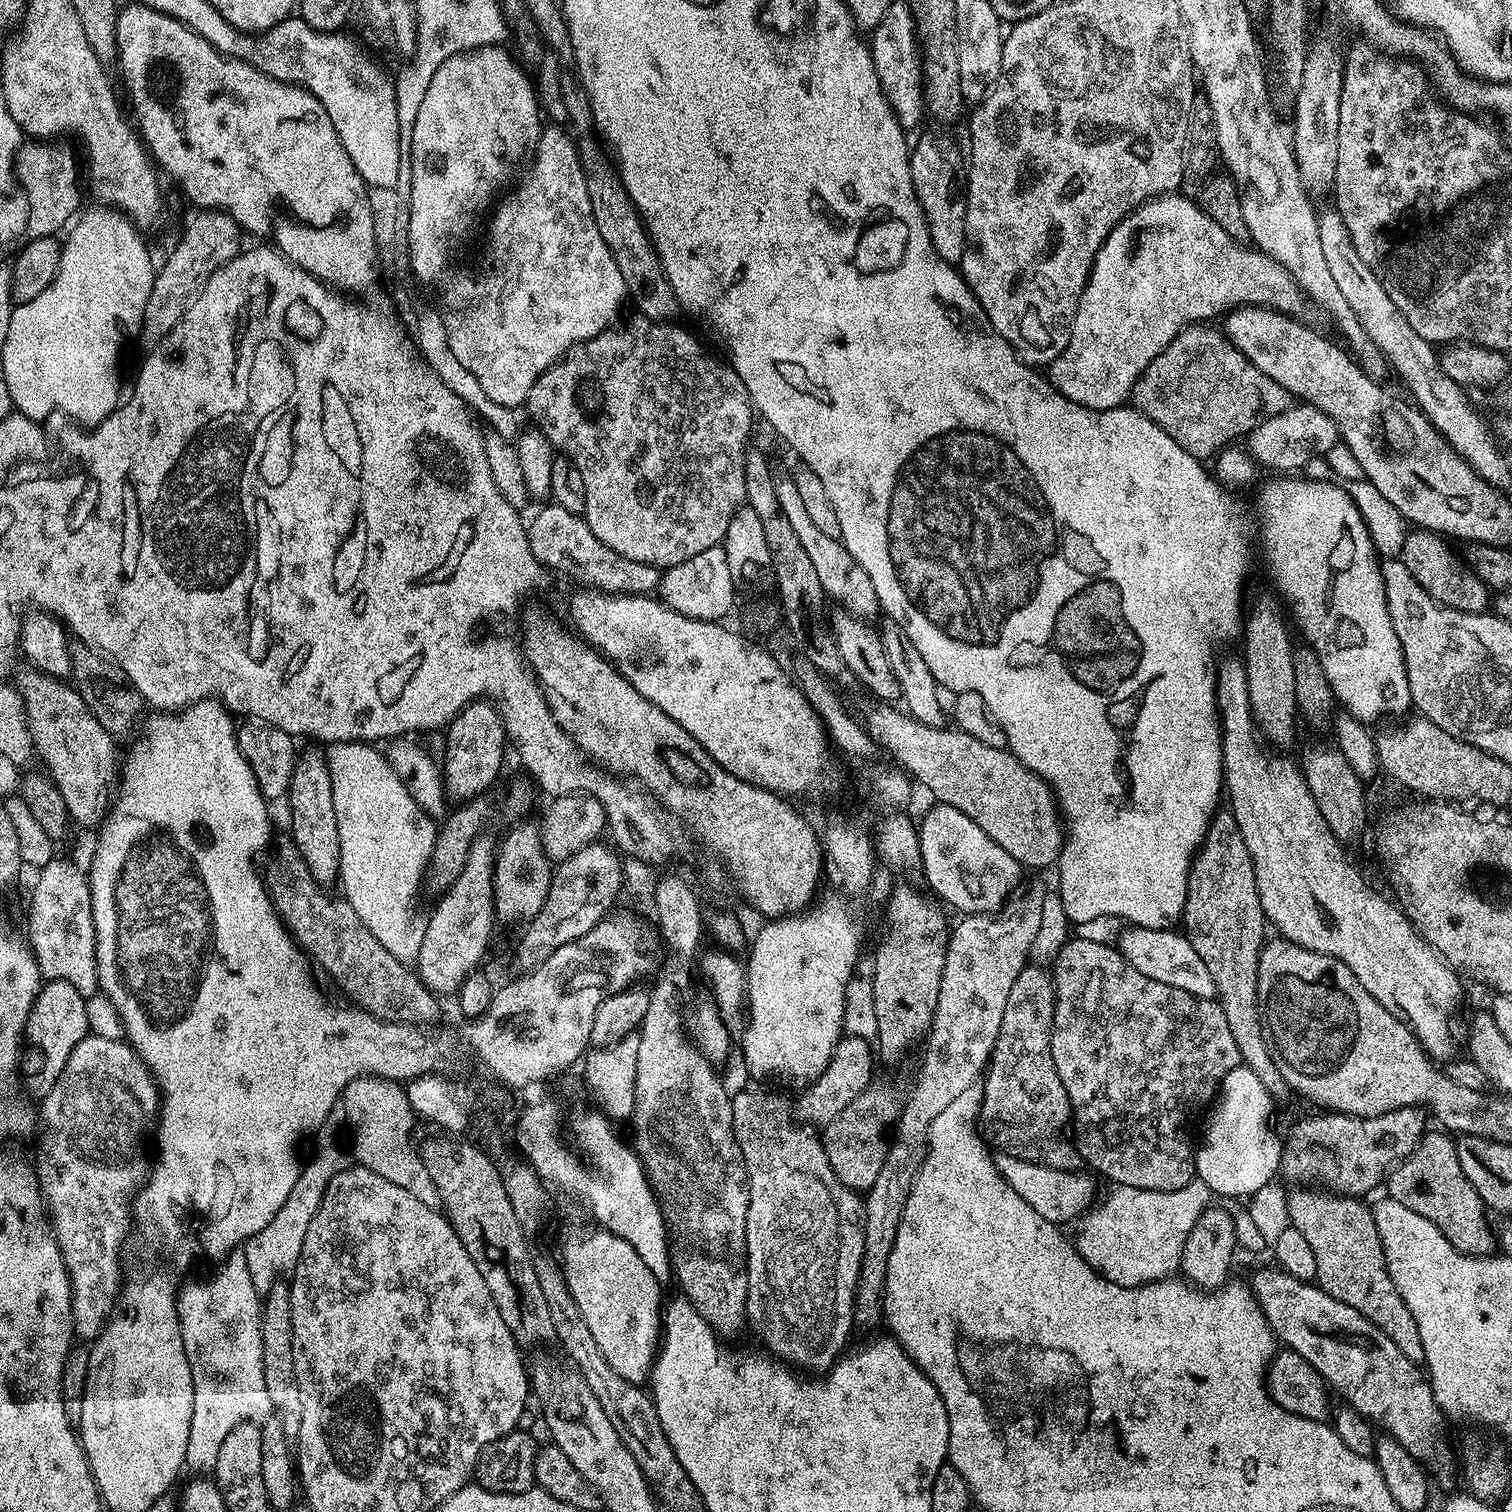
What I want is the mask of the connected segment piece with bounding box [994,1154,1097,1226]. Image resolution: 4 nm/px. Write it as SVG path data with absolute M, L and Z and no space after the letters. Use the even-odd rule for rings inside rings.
M1007 1154L997 1155L994 1163L996 1169L1000 1171L1001 1178L1015 1190L1018 1198L1022 1198L1022 1202L1030 1202L1030 1206L1034 1206L1034 1210L1038 1210L1038 1214L1042 1214L1042 1218L1046 1218L1052 1224L1071 1225L1093 1207L1097 1199L1096 1184L1087 1171L1051 1168L1045 1164L1035 1164L1032 1160L1020 1160Z

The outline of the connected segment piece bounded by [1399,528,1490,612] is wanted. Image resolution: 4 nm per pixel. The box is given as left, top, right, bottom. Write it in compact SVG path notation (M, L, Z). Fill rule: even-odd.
M1426 528L1409 531L1399 559L1414 574L1414 578L1440 604L1463 612L1483 612L1490 604L1490 589L1461 557L1456 557L1453 545L1441 533Z

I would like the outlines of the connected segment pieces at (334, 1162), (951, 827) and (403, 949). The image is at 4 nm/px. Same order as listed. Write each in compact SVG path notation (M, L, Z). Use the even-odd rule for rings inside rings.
M324 1144L320 1153L312 1161L305 1163L300 1169L298 1182L290 1190L290 1198L282 1202L282 1210L274 1214L274 1218L258 1234L244 1241L242 1251L246 1258L246 1266L250 1266L250 1276L254 1278L254 1286L261 1294L268 1293L276 1284L281 1283L283 1272L291 1273L300 1263L302 1246L306 1242L306 1230L310 1230L310 1222L314 1222L314 1214L324 1201L330 1182L342 1169L349 1167L350 1156L336 1144Z
M939 802L931 806L924 824L922 820L922 864L928 867L933 886L944 895L943 903L949 909L957 908L960 914L998 912L1021 887L1021 864L1002 850L974 818L966 818L962 810Z
M368 742L334 744L327 749L328 769L332 771L334 786L334 810L338 814L340 851L339 881L344 882L342 895L354 906L358 918L370 926L370 930L386 950L400 961L413 963L421 950L425 937L425 917L416 909L416 895L420 883L425 883L428 865L432 863L432 851L436 846L437 821L421 811L394 766L383 751Z

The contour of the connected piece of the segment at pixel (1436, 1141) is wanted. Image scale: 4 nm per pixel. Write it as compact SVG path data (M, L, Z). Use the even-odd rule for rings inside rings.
M1426 1131L1417 1148L1387 1173L1387 1195L1414 1210L1414 1214L1422 1214L1422 1218L1434 1222L1434 1226L1442 1230L1446 1242L1462 1254L1493 1255L1497 1251L1498 1240L1494 1228L1488 1225L1489 1213L1482 1198L1478 1198L1478 1190L1470 1186L1470 1178L1466 1178L1466 1174L1462 1174L1462 1166L1458 1166L1456 1141L1447 1131L1435 1131Z

